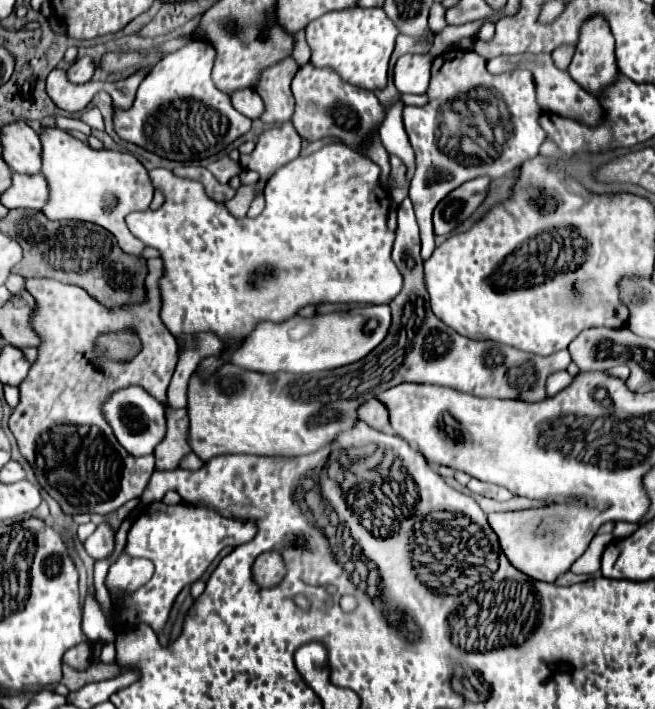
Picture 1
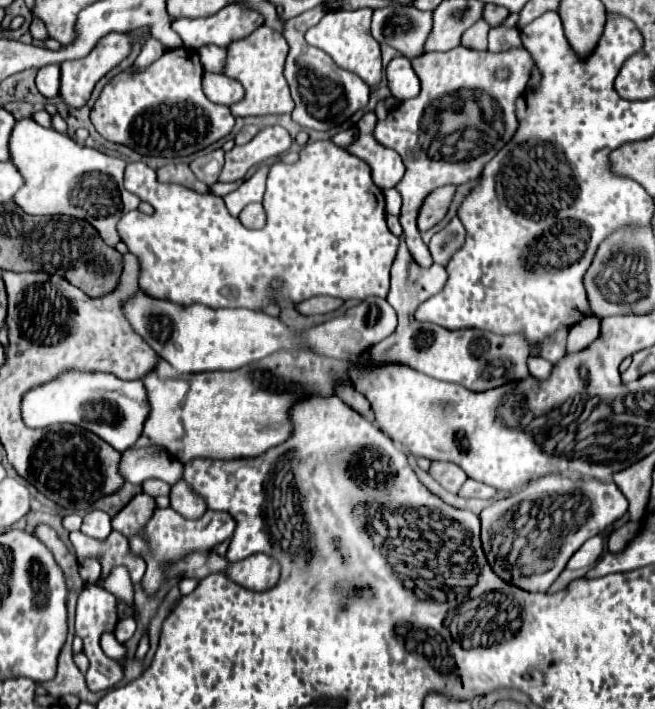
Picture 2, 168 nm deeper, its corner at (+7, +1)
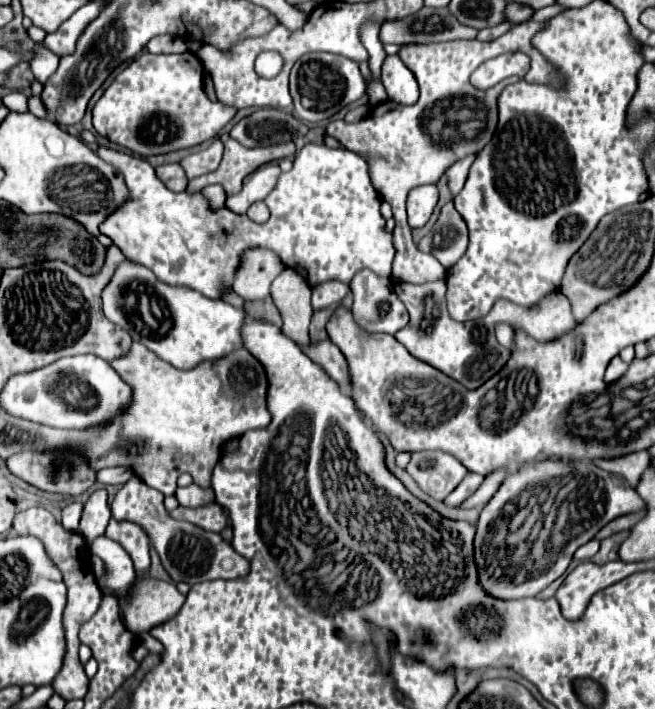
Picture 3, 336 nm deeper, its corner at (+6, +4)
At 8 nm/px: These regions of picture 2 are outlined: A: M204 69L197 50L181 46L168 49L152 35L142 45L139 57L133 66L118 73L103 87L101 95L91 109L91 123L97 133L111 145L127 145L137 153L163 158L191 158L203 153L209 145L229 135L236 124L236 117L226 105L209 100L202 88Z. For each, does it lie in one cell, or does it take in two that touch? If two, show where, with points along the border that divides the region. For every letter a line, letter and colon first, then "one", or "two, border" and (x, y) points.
A: two, border (165, 49), (161, 56), (147, 66), (133, 67)

